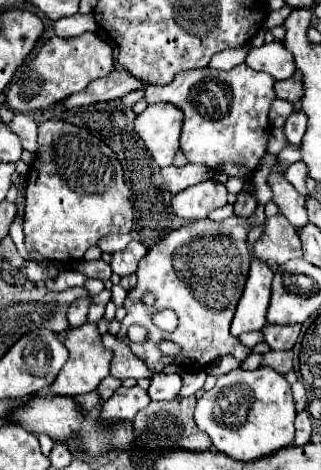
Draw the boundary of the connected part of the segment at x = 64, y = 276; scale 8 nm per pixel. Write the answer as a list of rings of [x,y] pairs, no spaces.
[[[61,270],[59,276],[53,280],[47,280],[45,286],[53,292],[61,292],[61,290],[67,290],[71,286],[83,286],[85,280],[87,280],[87,276],[77,272],[77,270]]]

